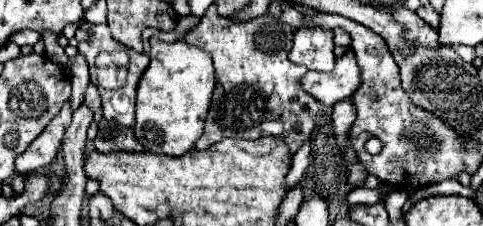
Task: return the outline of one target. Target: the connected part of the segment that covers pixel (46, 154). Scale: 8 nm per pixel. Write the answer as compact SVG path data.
M66 102L64 108L56 114L56 120L48 124L48 132L44 132L44 136L40 136L40 140L36 140L36 144L32 144L32 148L28 148L24 156L16 158L16 174L30 174L40 168L46 168L58 154L64 130L68 128L70 120L72 120L72 108Z

